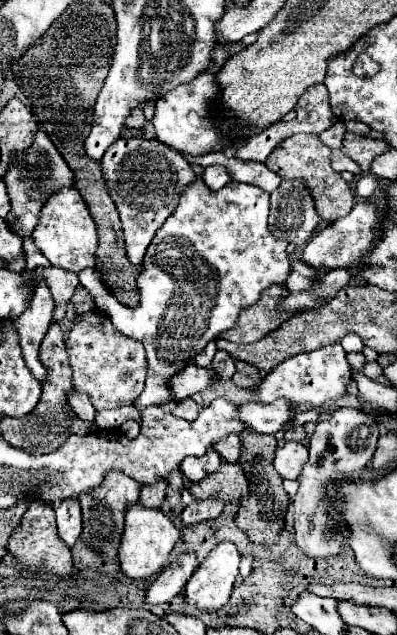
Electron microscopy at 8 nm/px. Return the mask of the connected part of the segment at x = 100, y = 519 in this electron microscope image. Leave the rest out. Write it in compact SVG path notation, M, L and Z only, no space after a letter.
M109 473L97 489L83 493L79 497L83 509L83 533L79 539L101 555L117 557L117 549L121 547L121 533L125 531L125 509L139 501L139 489L141 485L137 485L137 481L131 477L125 477L123 473Z

